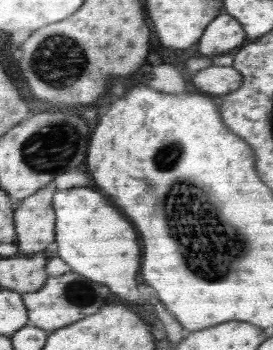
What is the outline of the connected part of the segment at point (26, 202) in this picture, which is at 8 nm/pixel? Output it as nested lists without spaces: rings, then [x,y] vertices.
[[[55,180],[31,197],[21,199],[16,210],[16,227],[21,253],[40,253],[47,244],[53,242],[53,194],[56,194]]]

